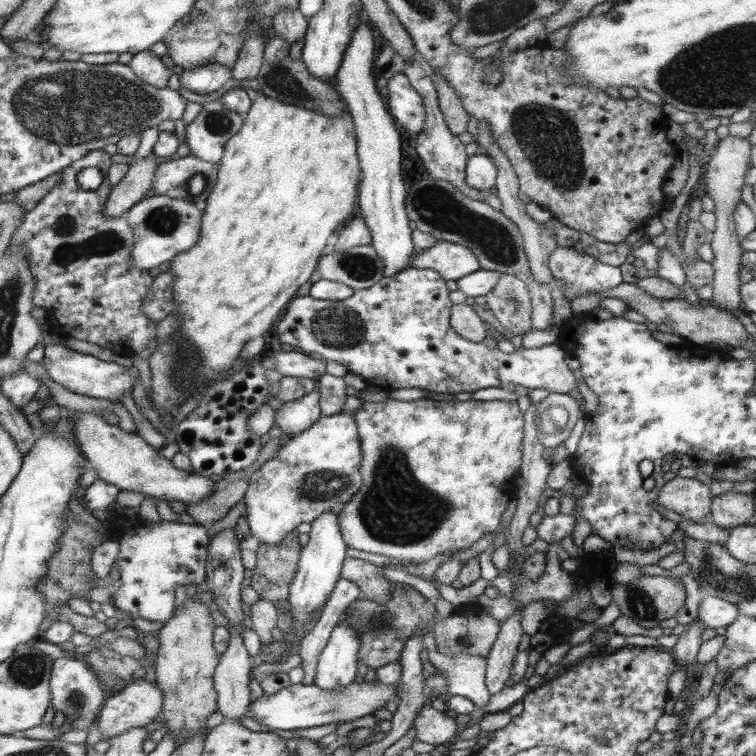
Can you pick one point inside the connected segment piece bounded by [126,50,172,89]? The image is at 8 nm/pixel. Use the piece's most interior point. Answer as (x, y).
(148, 67)

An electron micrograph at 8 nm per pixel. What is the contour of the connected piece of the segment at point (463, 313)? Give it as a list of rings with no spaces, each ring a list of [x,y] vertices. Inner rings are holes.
[[[465,303],[451,305],[449,326],[457,336],[471,342],[483,342],[488,337],[481,318],[473,311],[471,305]]]

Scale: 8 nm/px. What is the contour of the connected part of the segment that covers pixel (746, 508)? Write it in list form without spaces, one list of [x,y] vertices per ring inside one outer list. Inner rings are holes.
[[[727,491],[712,497],[709,515],[713,524],[723,530],[749,524],[748,520],[753,513],[754,500],[749,494]]]

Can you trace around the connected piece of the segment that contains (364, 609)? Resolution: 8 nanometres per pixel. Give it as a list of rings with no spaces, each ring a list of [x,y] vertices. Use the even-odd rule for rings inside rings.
[[[391,583],[384,604],[358,598],[345,611],[346,626],[356,631],[360,639],[359,664],[376,670],[381,666],[398,662],[401,650],[414,633],[426,632],[428,623],[436,617],[434,604],[414,588],[402,583]]]

